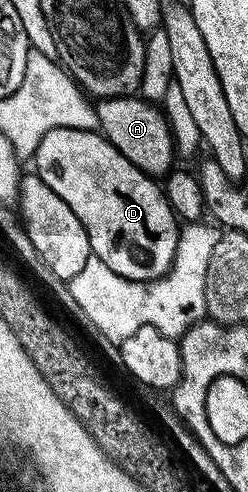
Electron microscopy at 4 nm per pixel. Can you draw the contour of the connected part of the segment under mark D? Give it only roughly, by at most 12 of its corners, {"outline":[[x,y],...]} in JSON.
{"outline":[[52,129],[38,177],[131,281],[172,267],[165,190],[100,132]]}

